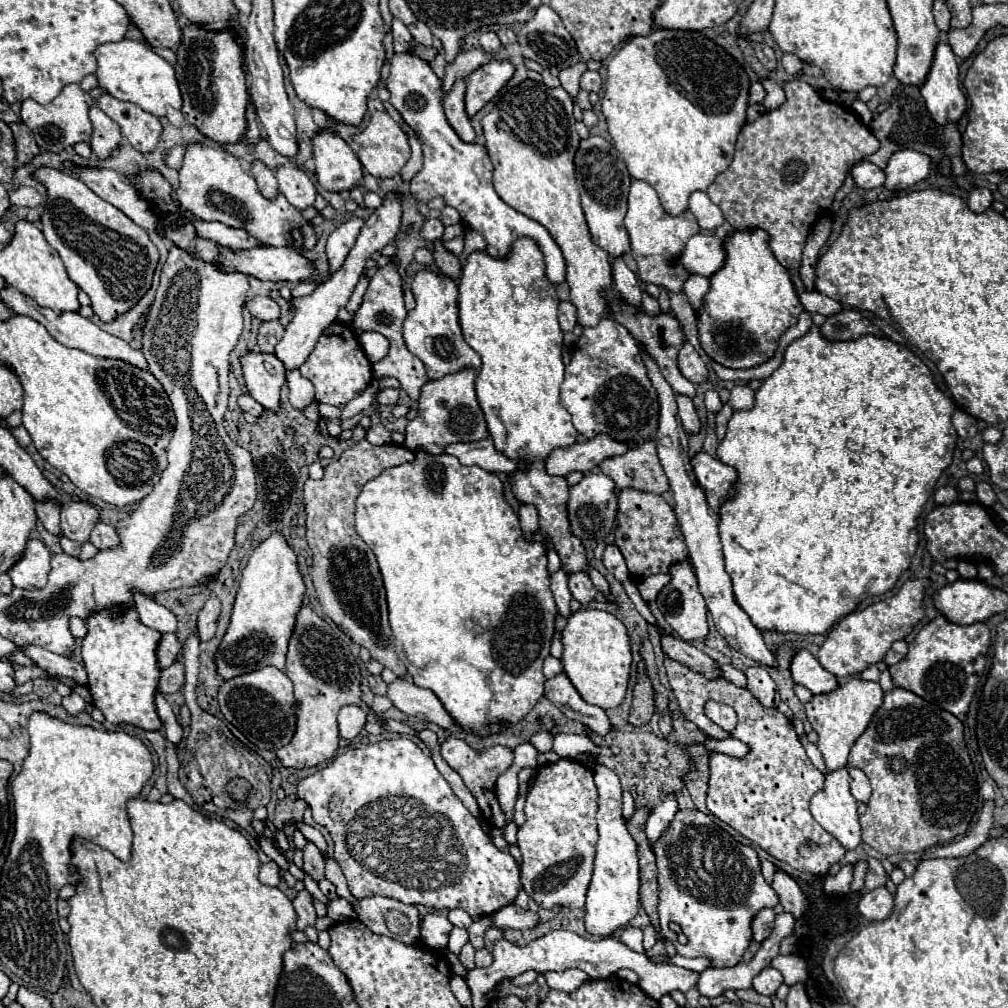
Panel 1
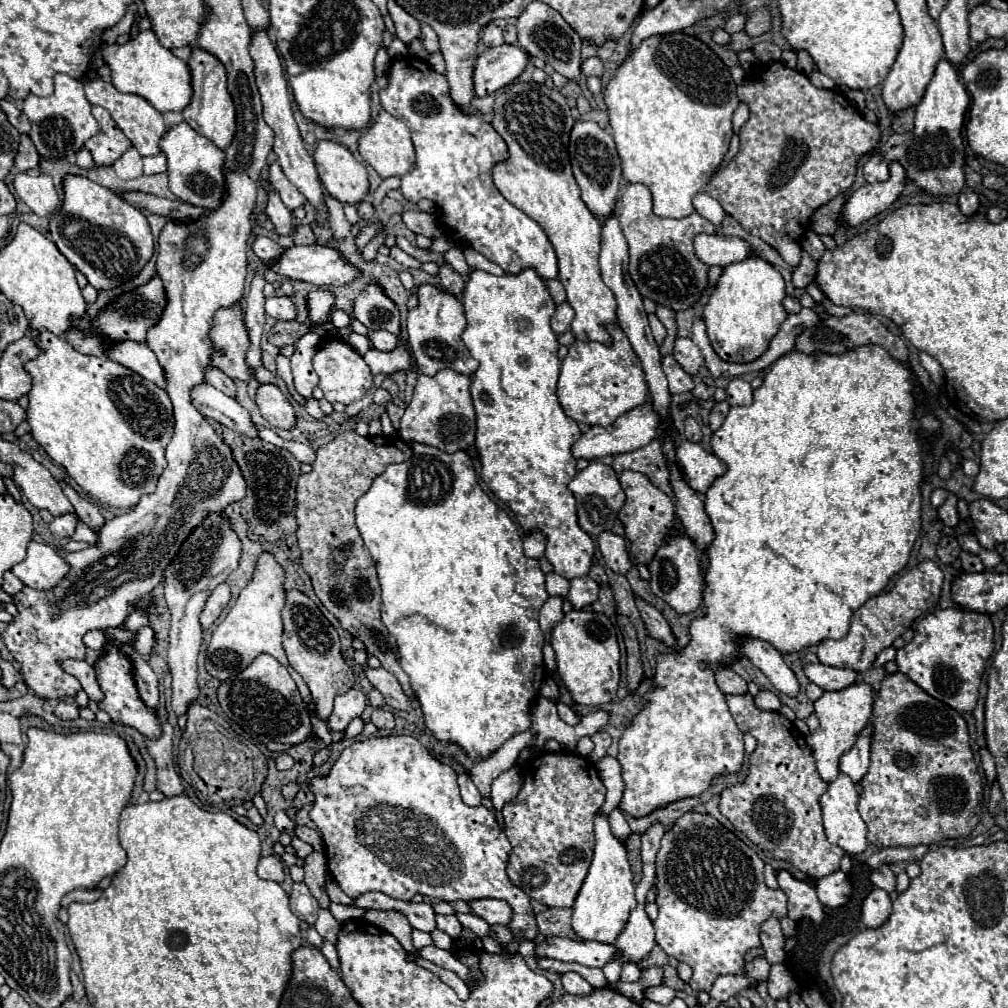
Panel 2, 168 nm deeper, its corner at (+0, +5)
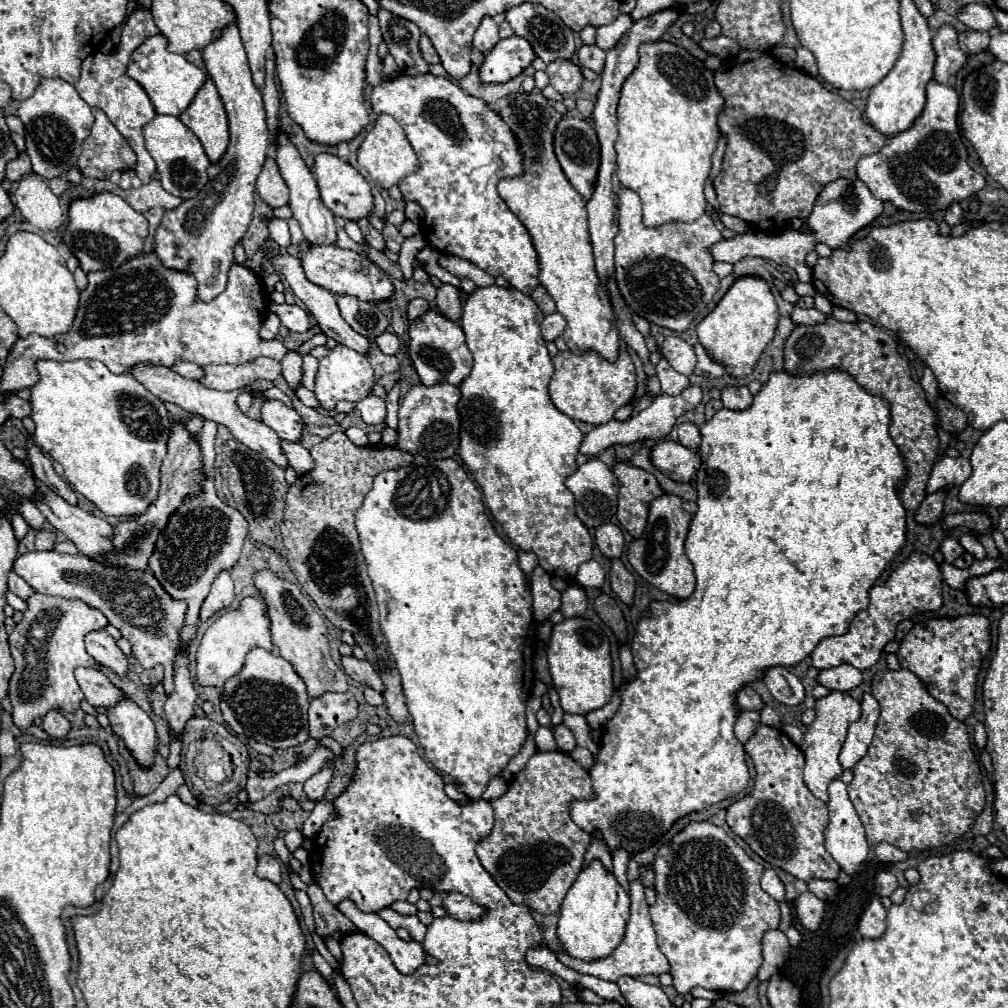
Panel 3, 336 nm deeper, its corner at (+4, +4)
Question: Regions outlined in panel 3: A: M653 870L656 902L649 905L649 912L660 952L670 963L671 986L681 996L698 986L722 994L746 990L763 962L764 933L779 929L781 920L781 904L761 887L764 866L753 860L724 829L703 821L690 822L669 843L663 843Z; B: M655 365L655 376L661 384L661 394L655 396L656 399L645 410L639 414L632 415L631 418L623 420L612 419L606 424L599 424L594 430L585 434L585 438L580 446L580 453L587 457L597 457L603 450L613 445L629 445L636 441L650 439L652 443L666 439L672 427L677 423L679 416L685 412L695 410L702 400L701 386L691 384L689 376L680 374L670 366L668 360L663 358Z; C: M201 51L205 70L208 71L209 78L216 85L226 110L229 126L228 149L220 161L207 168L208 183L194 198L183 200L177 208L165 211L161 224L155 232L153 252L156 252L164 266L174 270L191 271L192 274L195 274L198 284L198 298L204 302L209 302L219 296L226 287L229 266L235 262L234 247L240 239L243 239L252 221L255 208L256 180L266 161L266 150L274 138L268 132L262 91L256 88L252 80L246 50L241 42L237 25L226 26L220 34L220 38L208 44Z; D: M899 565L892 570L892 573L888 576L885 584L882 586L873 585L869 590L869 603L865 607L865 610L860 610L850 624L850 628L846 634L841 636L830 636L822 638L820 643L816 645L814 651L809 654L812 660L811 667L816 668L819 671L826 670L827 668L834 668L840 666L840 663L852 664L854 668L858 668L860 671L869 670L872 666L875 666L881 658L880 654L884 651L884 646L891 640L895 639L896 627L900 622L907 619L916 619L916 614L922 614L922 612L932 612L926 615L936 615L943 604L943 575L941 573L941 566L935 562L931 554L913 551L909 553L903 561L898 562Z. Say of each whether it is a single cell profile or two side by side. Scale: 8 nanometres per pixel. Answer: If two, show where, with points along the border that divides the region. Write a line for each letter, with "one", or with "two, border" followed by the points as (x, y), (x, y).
A: one
B: two, border (690, 384), (676, 395), (661, 393)
C: one
D: one

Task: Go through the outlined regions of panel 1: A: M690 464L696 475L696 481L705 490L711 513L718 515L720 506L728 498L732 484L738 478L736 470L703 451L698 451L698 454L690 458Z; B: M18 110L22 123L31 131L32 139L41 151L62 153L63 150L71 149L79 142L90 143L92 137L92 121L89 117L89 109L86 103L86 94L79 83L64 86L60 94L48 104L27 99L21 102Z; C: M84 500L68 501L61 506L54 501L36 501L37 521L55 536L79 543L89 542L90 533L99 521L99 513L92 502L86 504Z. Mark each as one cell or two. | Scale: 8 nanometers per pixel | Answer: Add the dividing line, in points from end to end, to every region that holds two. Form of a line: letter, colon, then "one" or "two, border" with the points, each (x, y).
A: one
B: one
C: two, border (60, 506), (59, 529), (61, 536)

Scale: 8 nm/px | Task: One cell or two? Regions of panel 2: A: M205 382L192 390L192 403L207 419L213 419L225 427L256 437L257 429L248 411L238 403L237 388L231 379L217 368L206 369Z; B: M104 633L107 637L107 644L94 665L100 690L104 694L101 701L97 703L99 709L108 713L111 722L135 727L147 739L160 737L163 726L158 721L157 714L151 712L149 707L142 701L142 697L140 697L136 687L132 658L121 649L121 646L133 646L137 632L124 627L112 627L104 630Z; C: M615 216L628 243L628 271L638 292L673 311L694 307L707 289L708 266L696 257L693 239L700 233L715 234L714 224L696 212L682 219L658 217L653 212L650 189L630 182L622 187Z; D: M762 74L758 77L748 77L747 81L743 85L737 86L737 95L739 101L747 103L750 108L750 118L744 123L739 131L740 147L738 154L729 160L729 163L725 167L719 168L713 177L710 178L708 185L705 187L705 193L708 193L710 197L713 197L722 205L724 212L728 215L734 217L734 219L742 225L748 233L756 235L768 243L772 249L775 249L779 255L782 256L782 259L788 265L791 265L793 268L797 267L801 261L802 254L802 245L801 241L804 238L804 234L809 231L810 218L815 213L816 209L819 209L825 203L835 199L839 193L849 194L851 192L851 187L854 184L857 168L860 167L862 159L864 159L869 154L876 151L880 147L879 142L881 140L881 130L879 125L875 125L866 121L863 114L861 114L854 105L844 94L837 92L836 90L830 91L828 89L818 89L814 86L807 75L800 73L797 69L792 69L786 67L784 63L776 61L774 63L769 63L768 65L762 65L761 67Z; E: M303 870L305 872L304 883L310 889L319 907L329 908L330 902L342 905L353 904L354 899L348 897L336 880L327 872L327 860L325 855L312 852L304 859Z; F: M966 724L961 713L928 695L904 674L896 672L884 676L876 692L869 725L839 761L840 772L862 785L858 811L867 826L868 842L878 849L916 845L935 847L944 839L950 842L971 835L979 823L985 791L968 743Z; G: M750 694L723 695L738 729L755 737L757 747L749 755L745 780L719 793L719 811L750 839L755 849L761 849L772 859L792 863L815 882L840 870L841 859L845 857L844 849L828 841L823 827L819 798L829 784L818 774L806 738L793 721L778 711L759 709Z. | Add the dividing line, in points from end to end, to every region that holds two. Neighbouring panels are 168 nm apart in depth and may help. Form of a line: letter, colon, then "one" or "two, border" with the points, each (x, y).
A: two, border (205, 382), (207, 381), (236, 399)
B: one
C: one
D: one
E: two, border (328, 873), (324, 876), (324, 889), (330, 901)
F: two, border (869, 724), (871, 729), (869, 734), (869, 764), (860, 783)
G: one

